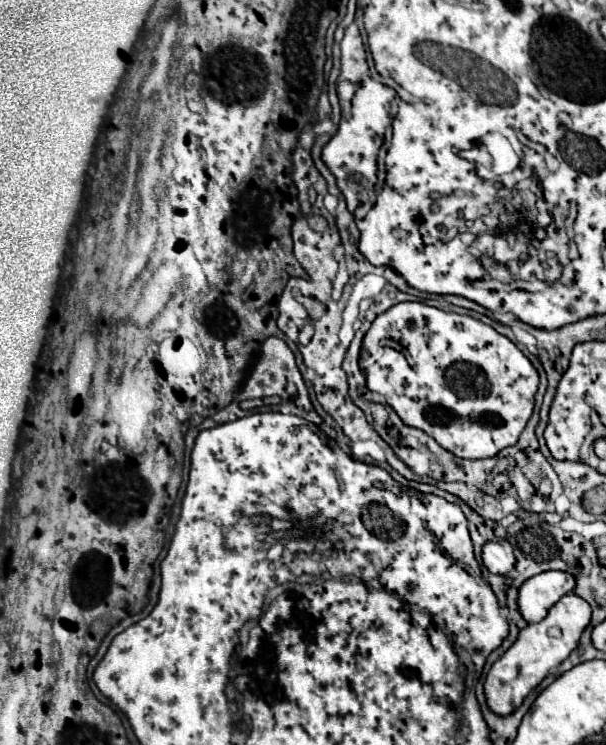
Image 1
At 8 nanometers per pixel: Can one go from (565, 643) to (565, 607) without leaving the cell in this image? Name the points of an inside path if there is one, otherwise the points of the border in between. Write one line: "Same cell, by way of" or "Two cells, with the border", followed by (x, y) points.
Same cell, by way of (567, 625)

